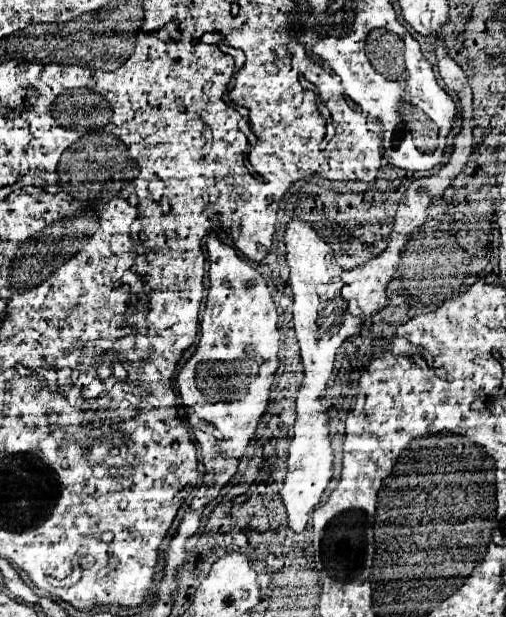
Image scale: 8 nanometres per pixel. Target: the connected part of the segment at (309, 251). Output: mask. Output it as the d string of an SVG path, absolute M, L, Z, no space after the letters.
M468 121L464 123L464 129L460 131L460 135L456 137L456 145L454 145L454 151L450 155L450 161L440 167L438 173L430 175L430 177L422 177L422 179L416 179L410 183L410 187L406 189L404 193L404 199L398 207L398 213L396 213L396 221L394 221L394 231L390 235L390 243L388 243L388 249L378 255L376 259L370 259L366 265L362 267L356 267L352 271L342 271L336 261L332 259L332 251L330 247L316 235L316 231L300 221L300 219L292 219L288 223L288 229L286 229L286 249L288 249L288 255L286 255L286 261L290 265L290 285L292 285L292 293L294 293L294 329L296 329L296 337L298 337L298 343L300 343L300 355L302 355L302 365L304 365L304 381L302 381L302 387L298 391L298 397L296 397L296 423L294 423L294 437L290 439L290 455L288 455L288 461L286 461L286 477L284 477L284 487L280 489L280 499L286 507L286 513L288 513L288 527L296 533L302 533L308 525L308 519L310 519L310 513L314 511L314 507L320 503L322 499L322 493L326 491L330 479L332 479L332 459L334 459L334 453L332 453L332 447L330 447L330 431L328 431L328 407L318 403L320 399L326 397L326 387L328 387L328 381L330 381L330 375L332 375L332 369L334 369L334 357L336 357L336 351L340 349L340 345L356 335L360 331L360 327L364 325L366 317L382 311L386 305L388 305L388 299L386 299L386 285L394 279L394 273L400 265L400 253L402 249L406 247L406 243L412 239L412 235L420 229L420 225L428 219L426 215L426 209L432 201L432 197L444 193L444 189L452 183L452 179L462 171L462 167L466 165L468 157L470 157L470 151L472 151L472 129L468 127Z

